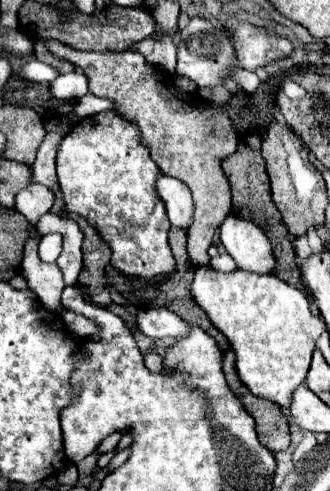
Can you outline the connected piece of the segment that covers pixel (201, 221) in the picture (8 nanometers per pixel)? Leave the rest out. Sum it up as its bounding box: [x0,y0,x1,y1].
[46,40,238,266]

